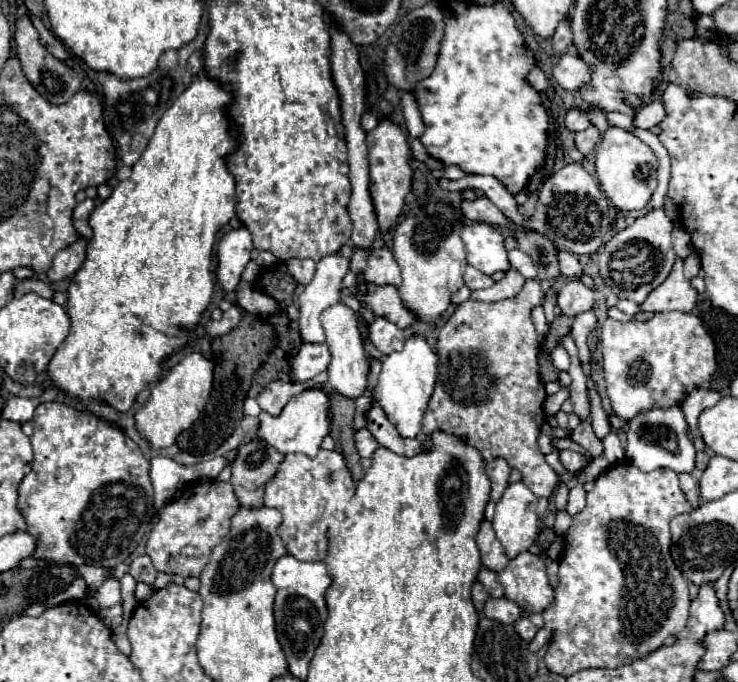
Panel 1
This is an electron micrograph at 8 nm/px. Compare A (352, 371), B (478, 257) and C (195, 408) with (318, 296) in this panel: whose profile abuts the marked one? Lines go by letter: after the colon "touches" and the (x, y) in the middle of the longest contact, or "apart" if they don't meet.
A: touches (321, 322)
B: apart
C: apart

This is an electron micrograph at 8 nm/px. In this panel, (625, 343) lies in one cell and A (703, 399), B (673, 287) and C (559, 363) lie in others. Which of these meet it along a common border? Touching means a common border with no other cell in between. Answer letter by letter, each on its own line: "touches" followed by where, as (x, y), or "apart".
A: touches (692, 391)
B: touches (672, 310)
C: apart

